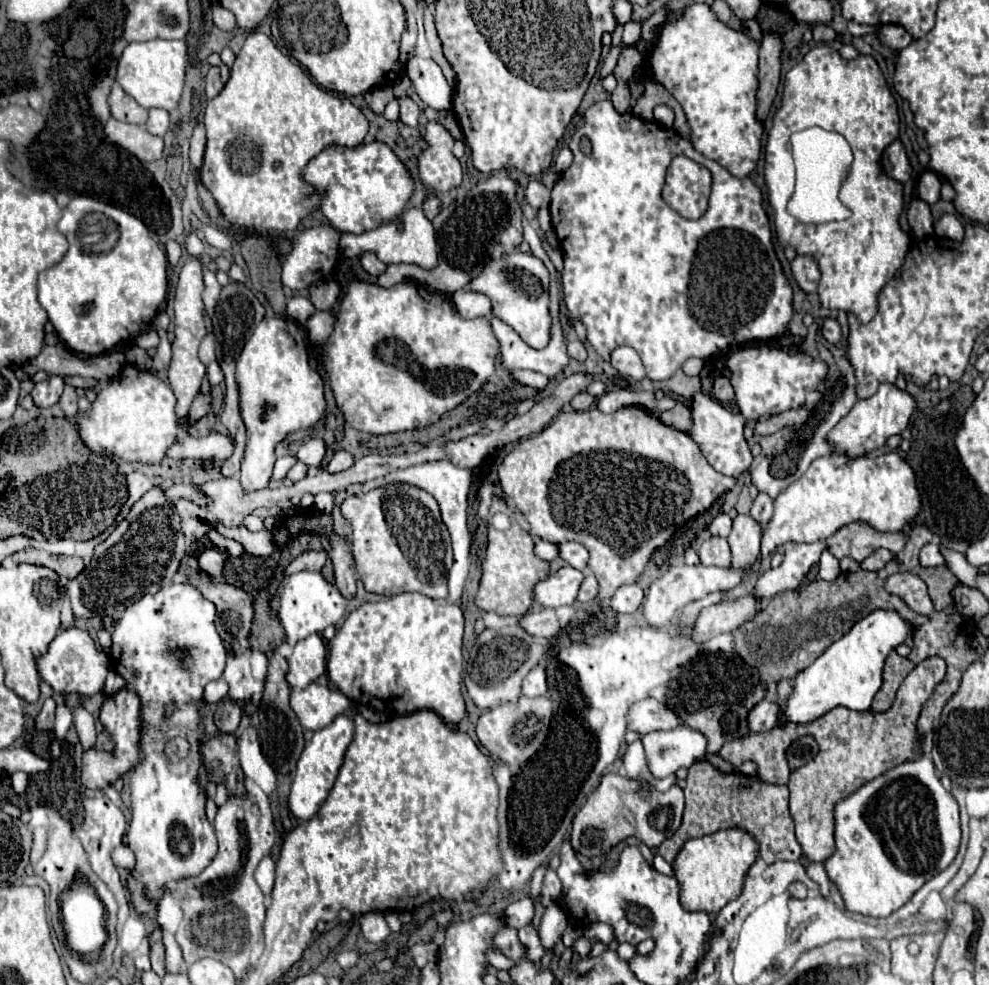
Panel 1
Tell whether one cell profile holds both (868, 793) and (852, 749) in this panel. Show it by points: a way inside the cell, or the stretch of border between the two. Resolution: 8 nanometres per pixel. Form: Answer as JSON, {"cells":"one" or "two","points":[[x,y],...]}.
{"cells":"two","points":[[842,800],[848,798],[854,791],[861,788],[863,784],[871,782],[871,780],[881,776],[881,774],[885,774],[889,770]]}

